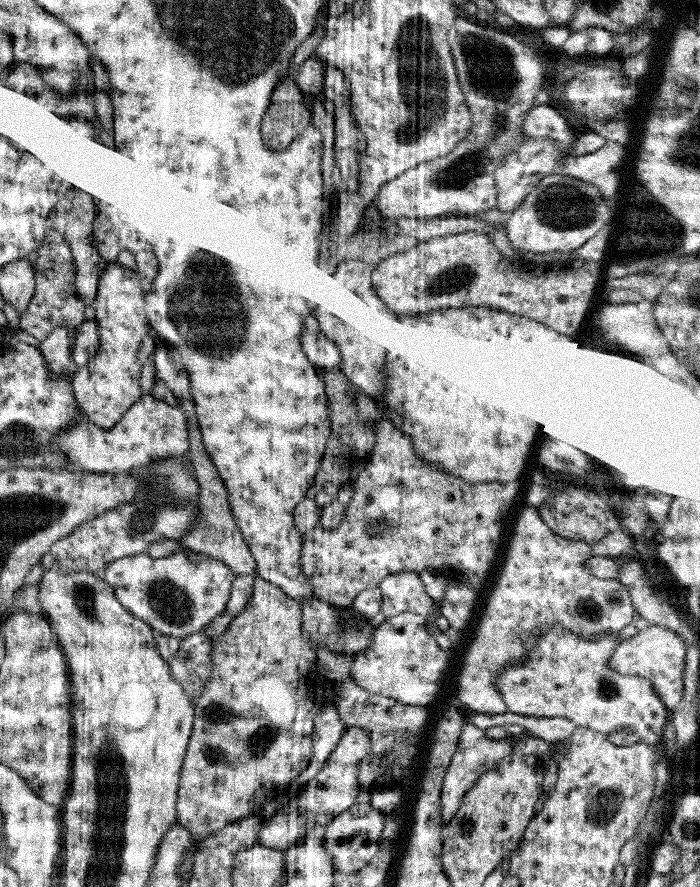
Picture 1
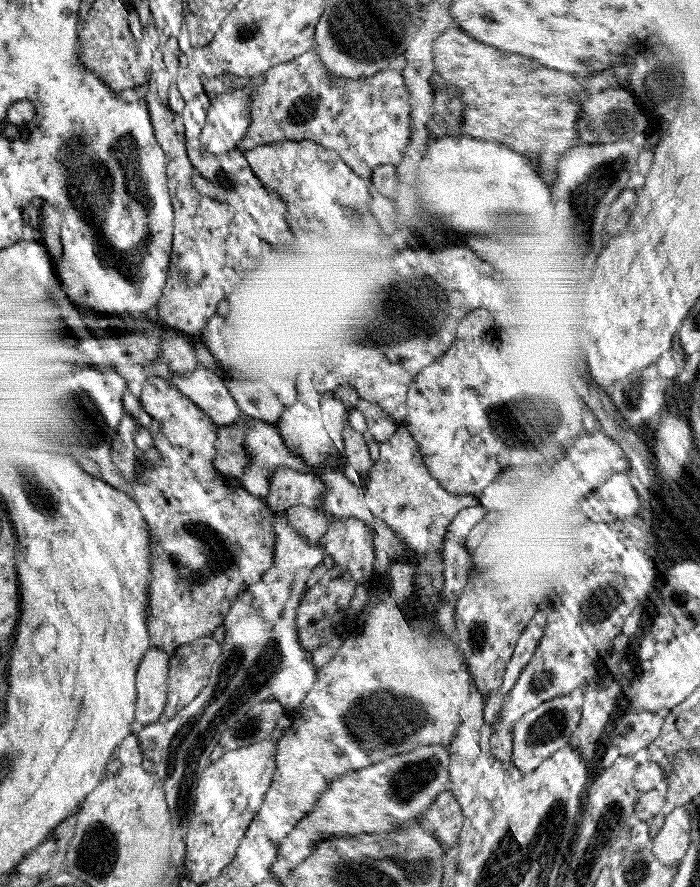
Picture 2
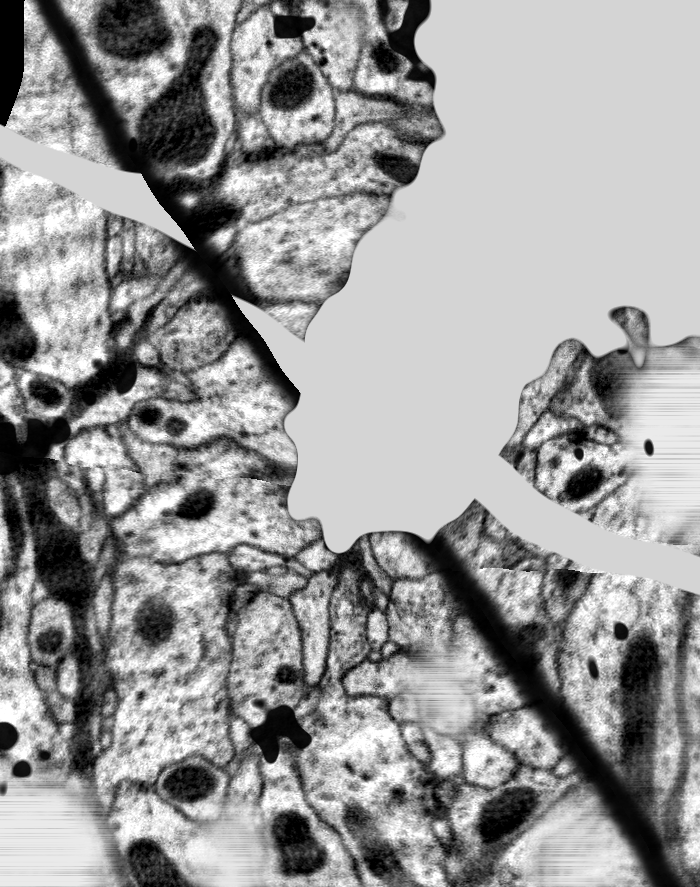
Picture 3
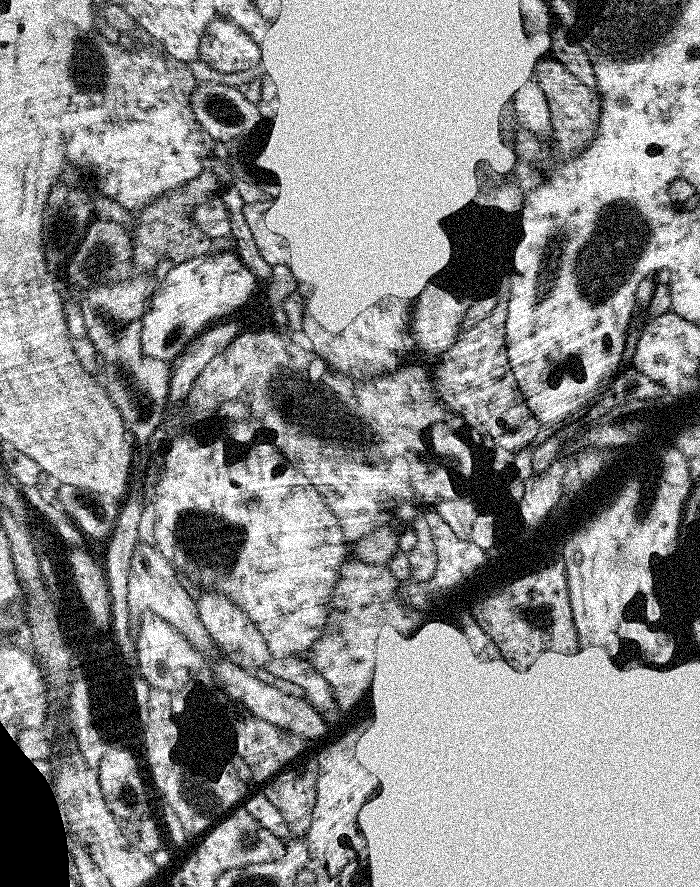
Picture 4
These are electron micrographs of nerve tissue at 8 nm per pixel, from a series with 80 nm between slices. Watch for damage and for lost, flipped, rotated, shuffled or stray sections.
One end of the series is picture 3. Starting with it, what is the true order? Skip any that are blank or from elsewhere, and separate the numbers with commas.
3, 1, 4, 2

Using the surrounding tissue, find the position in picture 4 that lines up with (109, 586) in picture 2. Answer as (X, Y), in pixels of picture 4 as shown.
(604, 628)

